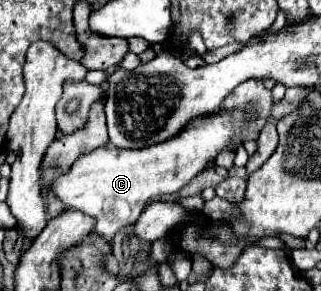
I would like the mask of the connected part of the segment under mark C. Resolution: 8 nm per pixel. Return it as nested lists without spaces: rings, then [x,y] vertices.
[[[247,107],[247,111],[233,111],[233,113],[221,113],[221,115],[209,115],[203,119],[191,121],[179,135],[175,135],[169,141],[163,141],[159,145],[143,147],[143,149],[117,149],[117,147],[101,147],[91,153],[81,155],[73,169],[67,175],[61,175],[53,183],[55,195],[71,209],[79,209],[85,215],[91,215],[95,219],[97,231],[107,241],[113,241],[117,231],[133,225],[143,207],[147,207],[151,201],[157,201],[161,195],[173,195],[179,193],[193,177],[201,175],[207,169],[207,163],[215,163],[219,153],[223,151],[237,151],[243,145],[243,135],[247,131],[247,123],[255,119],[255,107]]]

